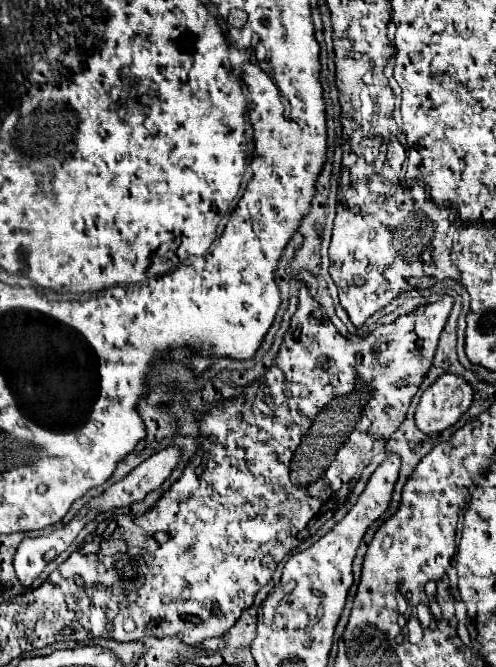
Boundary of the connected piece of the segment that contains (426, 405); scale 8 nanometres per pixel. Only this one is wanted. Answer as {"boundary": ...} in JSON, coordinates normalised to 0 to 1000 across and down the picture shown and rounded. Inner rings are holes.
{"boundary":[[[887,564],[855,585],[839,612],[839,639],[855,651],[879,651],[915,639],[952,606],[952,579],[931,564]]]}

